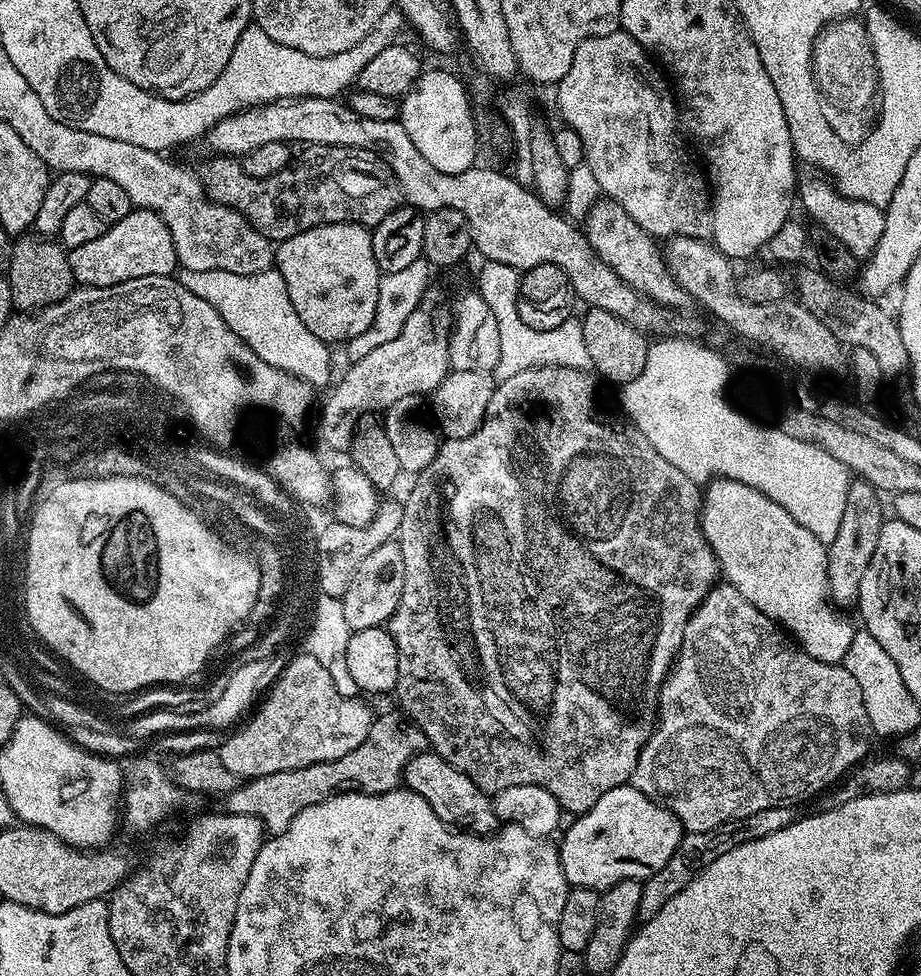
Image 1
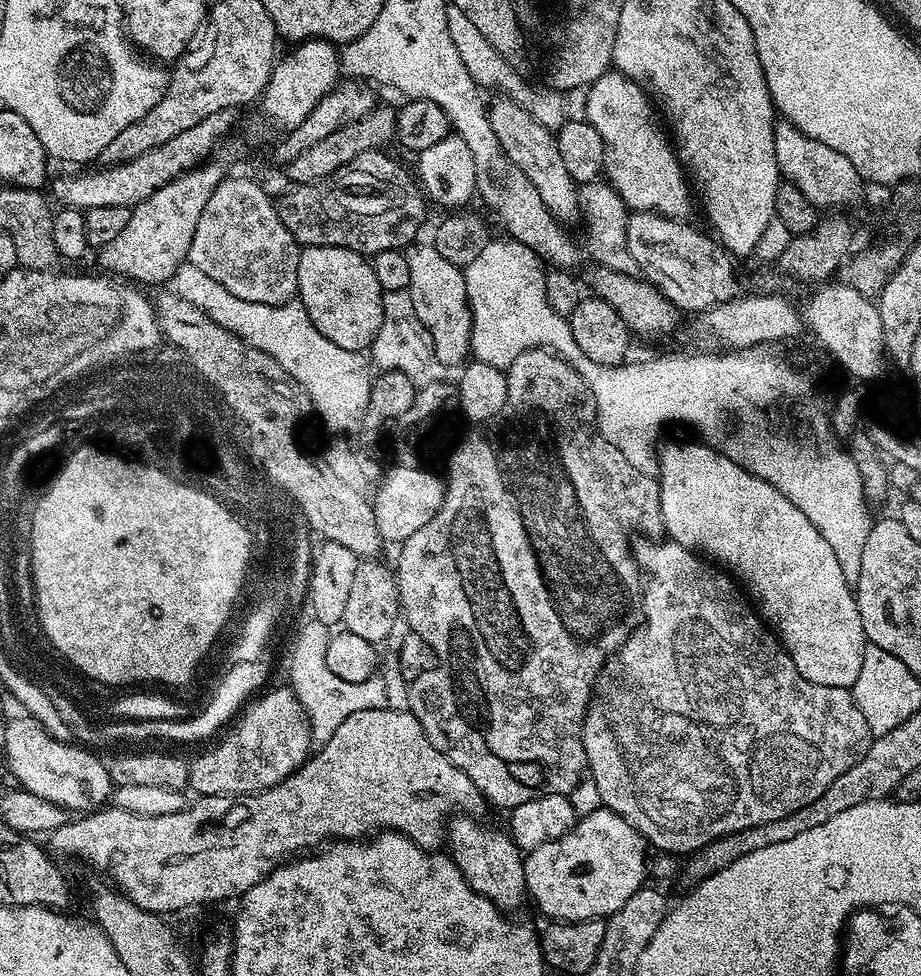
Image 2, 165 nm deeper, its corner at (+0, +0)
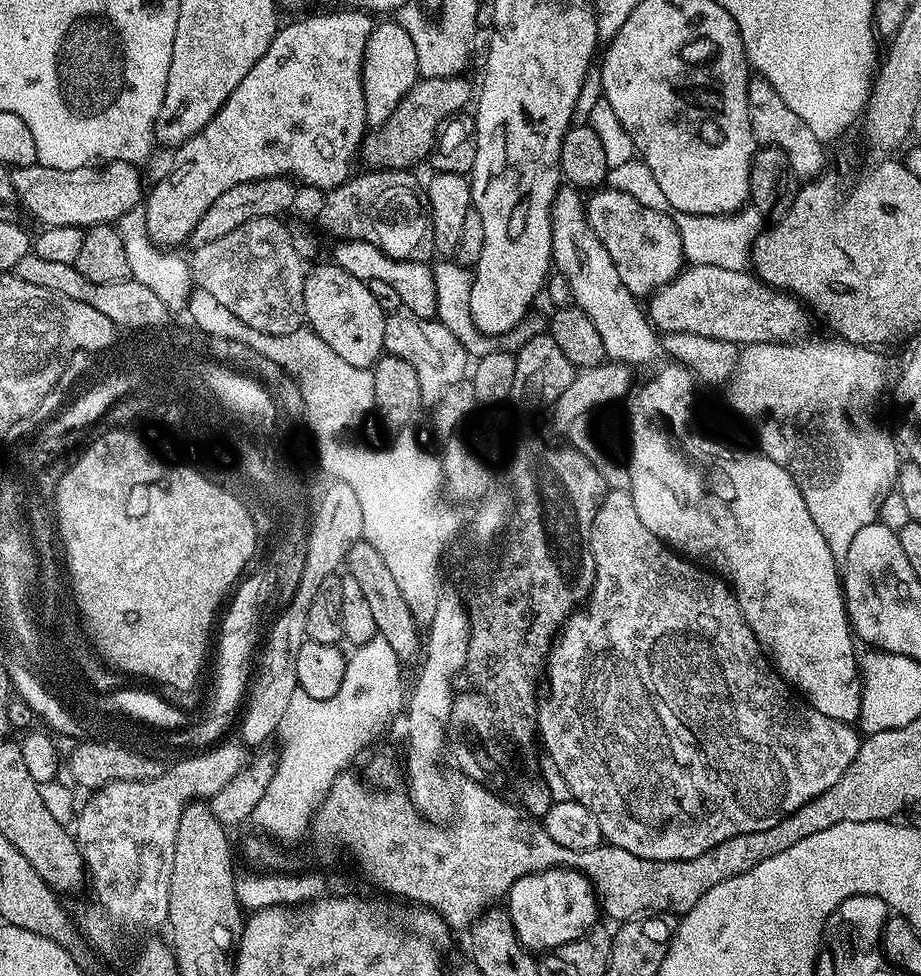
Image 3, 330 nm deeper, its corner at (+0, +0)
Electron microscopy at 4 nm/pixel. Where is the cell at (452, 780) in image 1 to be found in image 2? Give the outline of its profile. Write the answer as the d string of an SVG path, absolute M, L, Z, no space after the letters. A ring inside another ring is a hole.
M472 814L453 815L446 829L447 843L452 843L451 851L457 857L465 856L468 859L468 864L461 863L460 869L474 891L480 892L501 910L516 908L526 900L522 850L512 841L507 831L499 832L488 824L479 824L476 819L477 817Z

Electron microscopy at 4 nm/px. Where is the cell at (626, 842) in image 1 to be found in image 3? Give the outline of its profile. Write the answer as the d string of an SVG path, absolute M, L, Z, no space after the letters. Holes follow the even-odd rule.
M547 868L544 872L535 872L518 878L518 882L514 882L514 886L506 893L507 900L506 915L516 939L524 945L525 949L536 954L543 954L566 942L578 939L585 930L597 923L598 901L595 891L591 883L575 868Z

